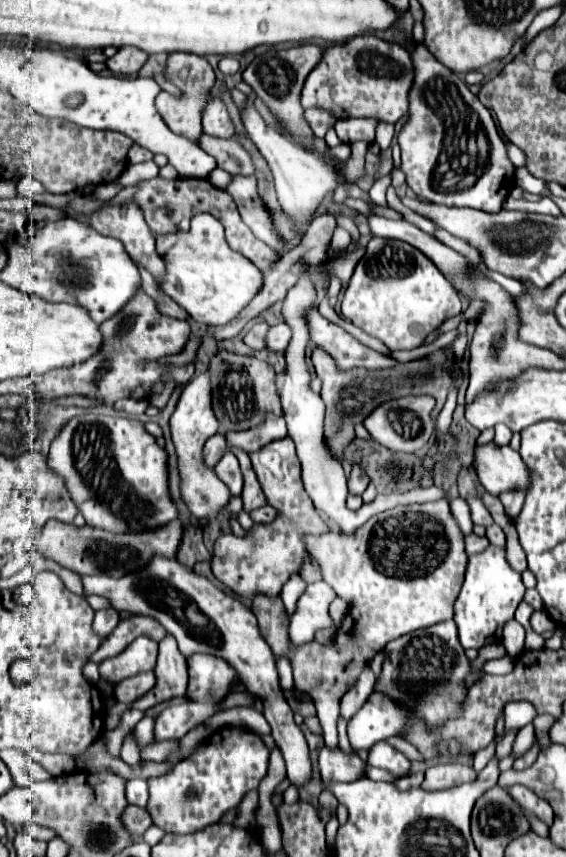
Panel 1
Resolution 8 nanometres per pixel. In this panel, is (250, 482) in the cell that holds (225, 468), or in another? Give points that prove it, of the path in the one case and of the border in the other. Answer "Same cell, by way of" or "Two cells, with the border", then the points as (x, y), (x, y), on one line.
Two cells, with the border (228, 451), (232, 452), (238, 458), (242, 470), (244, 484), (241, 496)

